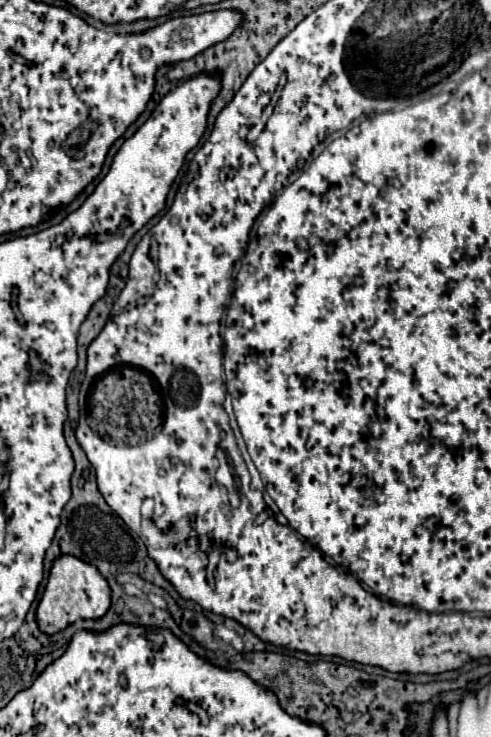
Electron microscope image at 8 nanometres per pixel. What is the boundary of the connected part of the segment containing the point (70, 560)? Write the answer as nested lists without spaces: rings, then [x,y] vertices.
[[[58,557],[52,565],[50,579],[44,591],[44,597],[36,609],[36,621],[40,631],[54,635],[78,619],[100,619],[106,615],[110,607],[110,587],[106,579],[94,569],[94,565],[86,565],[78,561],[78,557]]]

